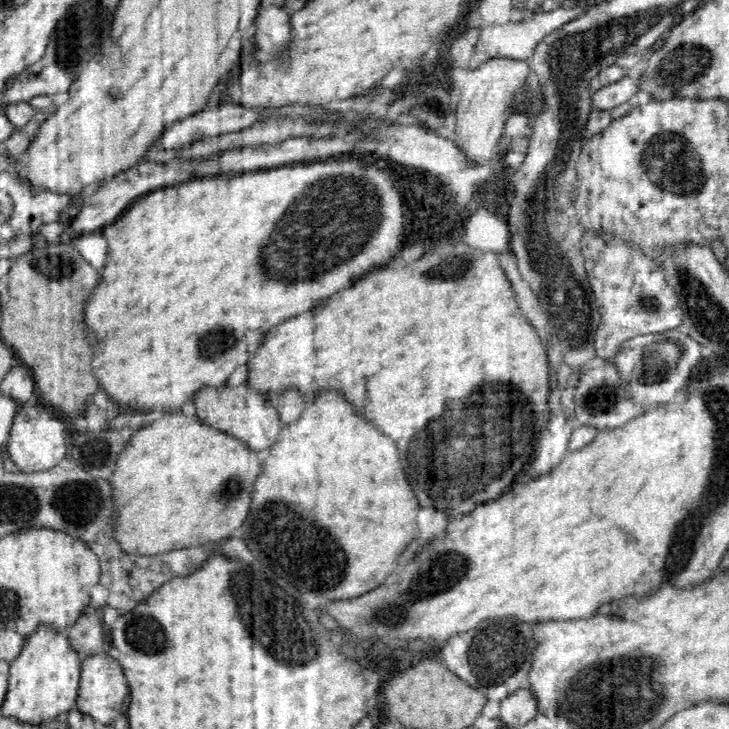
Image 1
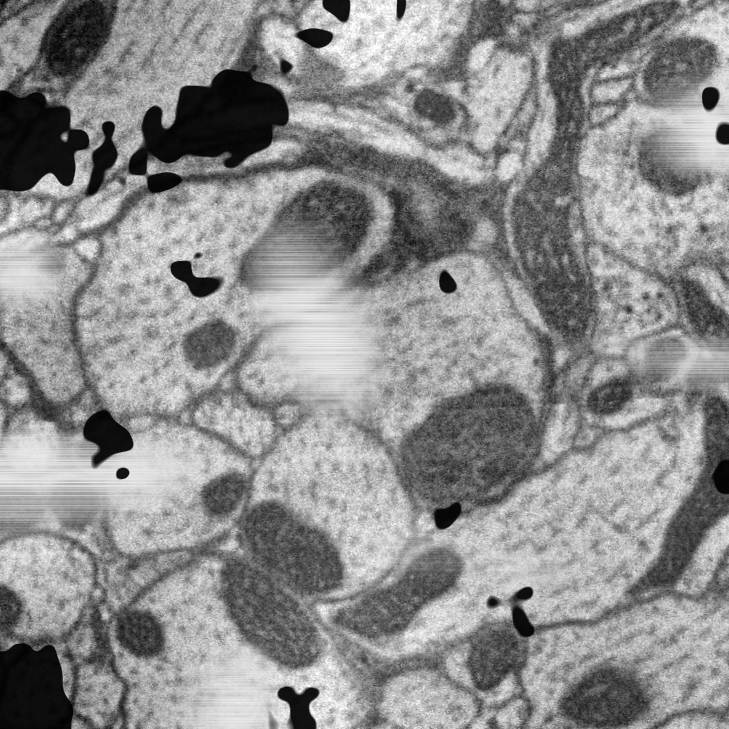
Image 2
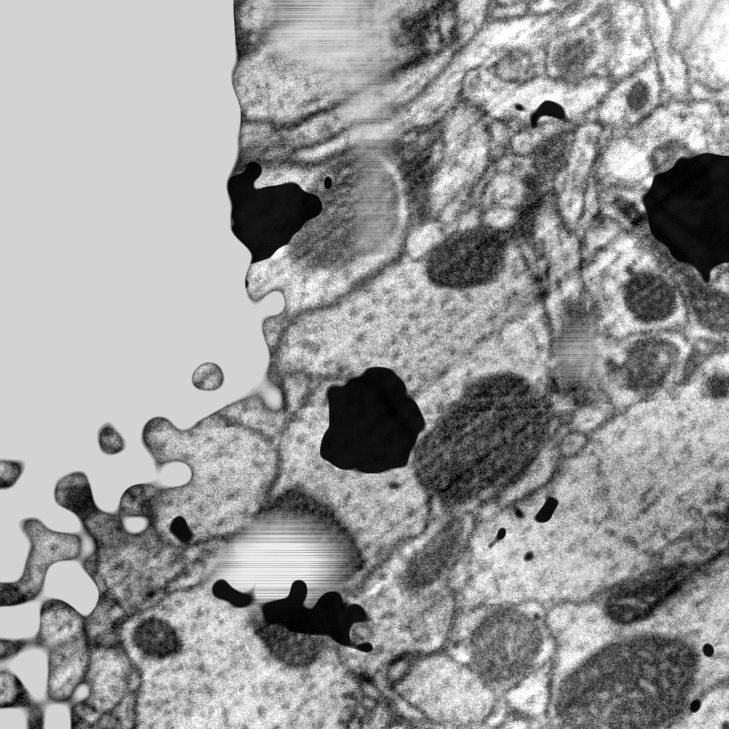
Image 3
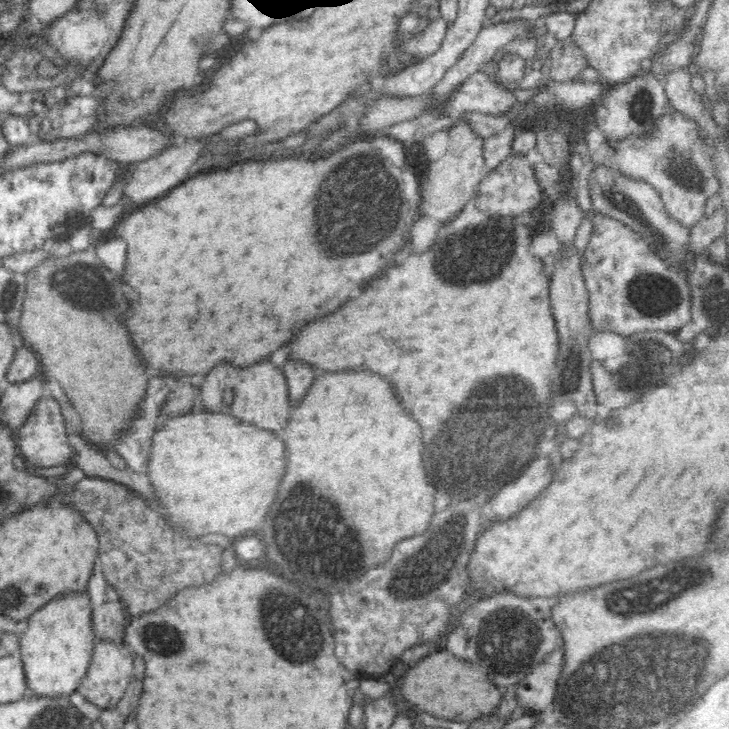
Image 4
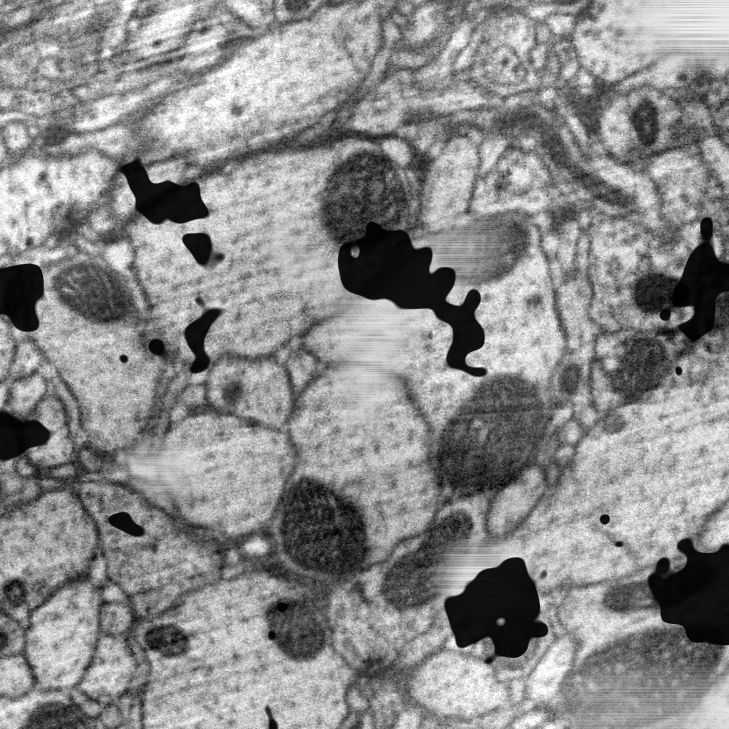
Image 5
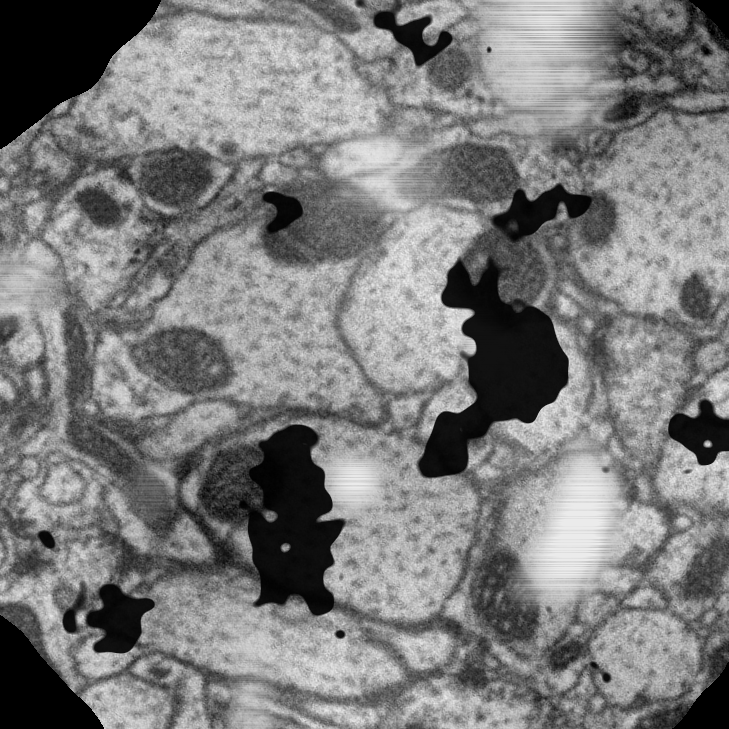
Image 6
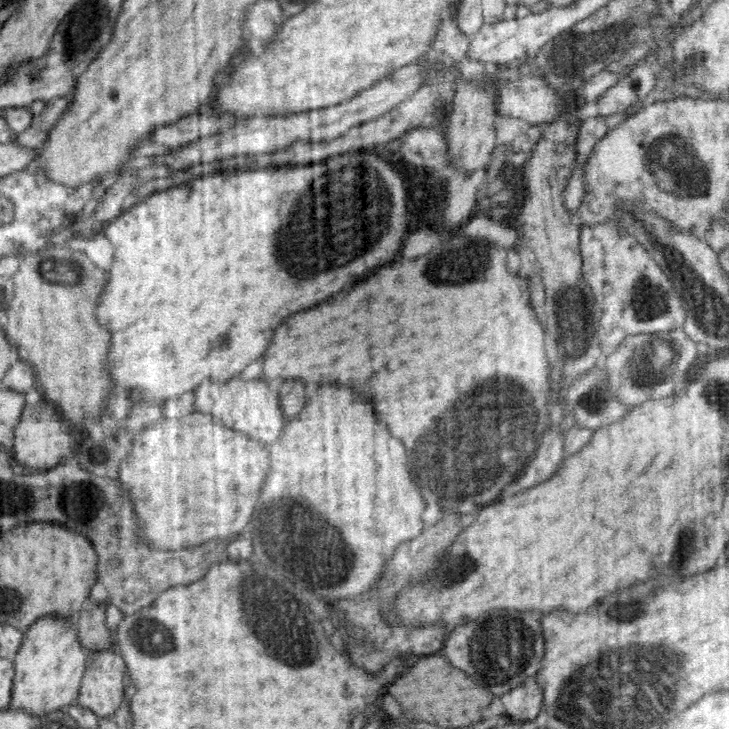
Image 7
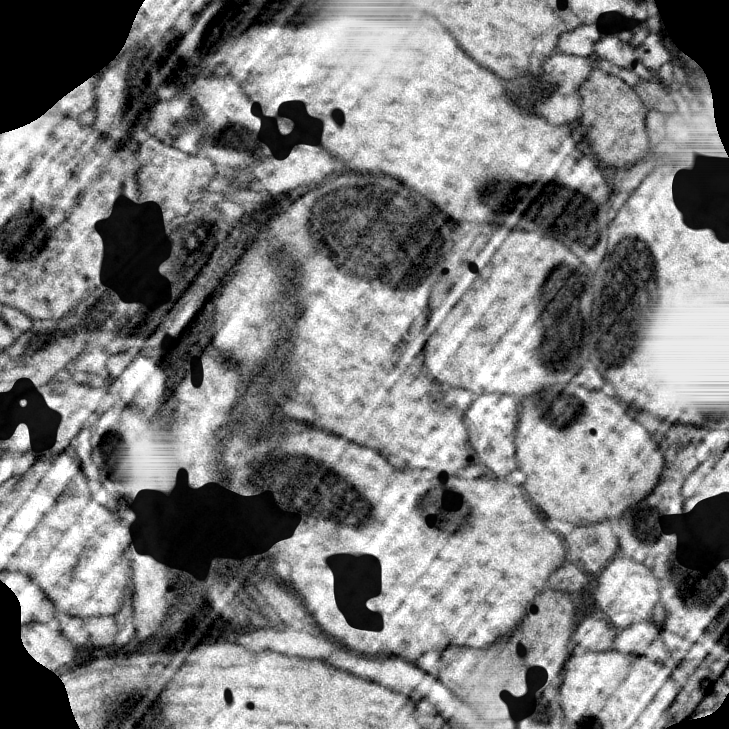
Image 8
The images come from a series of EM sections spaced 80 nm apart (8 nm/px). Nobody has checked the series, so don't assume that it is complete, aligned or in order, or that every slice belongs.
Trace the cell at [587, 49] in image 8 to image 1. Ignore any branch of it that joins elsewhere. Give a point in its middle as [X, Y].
[518, 709]

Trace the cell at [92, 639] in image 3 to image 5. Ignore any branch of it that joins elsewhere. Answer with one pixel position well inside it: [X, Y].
[117, 618]

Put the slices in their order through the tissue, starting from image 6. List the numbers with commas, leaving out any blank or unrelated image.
6, 5, 4, 3, 7, 1, 2, 8

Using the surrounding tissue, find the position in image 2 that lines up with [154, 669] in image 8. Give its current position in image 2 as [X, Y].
[237, 17]

